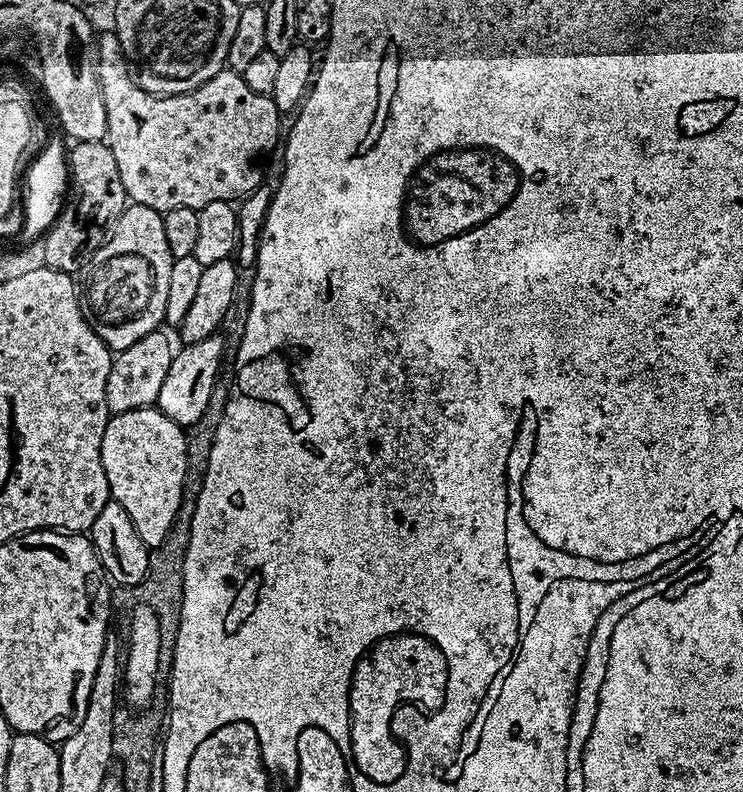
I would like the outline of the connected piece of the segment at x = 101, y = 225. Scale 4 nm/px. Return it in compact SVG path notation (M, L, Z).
M77 140L66 153L66 199L51 228L42 237L43 263L55 272L76 274L102 247L130 201L122 186L122 174L118 174L118 162L114 162L114 154L104 140Z

